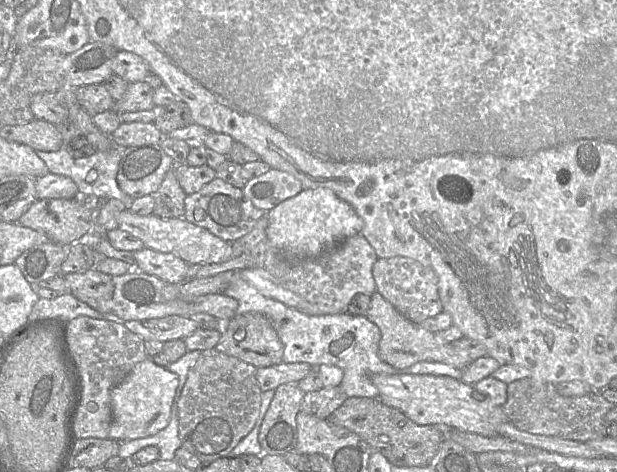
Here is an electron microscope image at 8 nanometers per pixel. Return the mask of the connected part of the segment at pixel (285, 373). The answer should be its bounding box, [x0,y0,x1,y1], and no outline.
[255,362,312,392]

